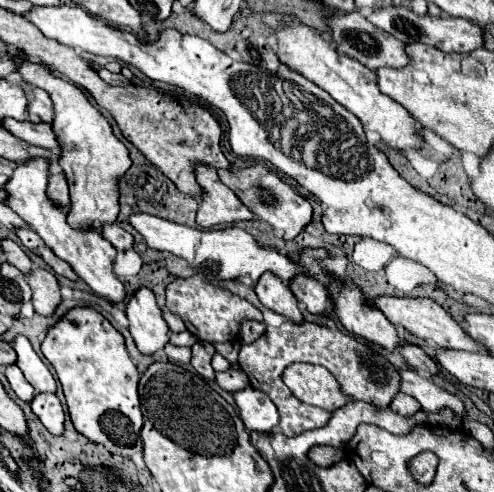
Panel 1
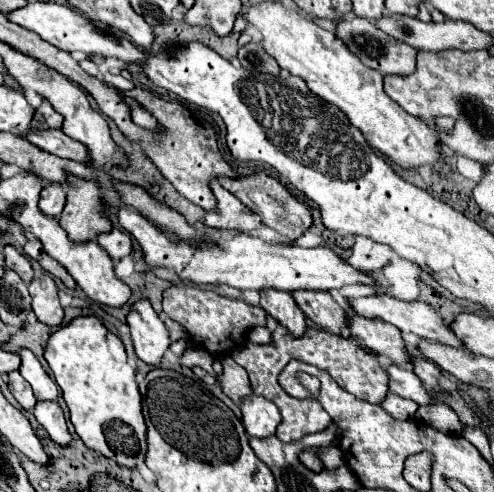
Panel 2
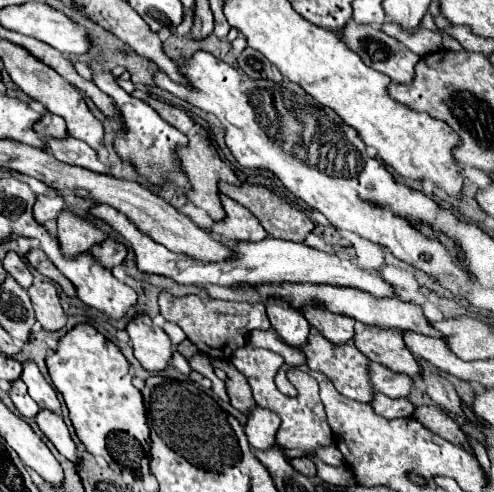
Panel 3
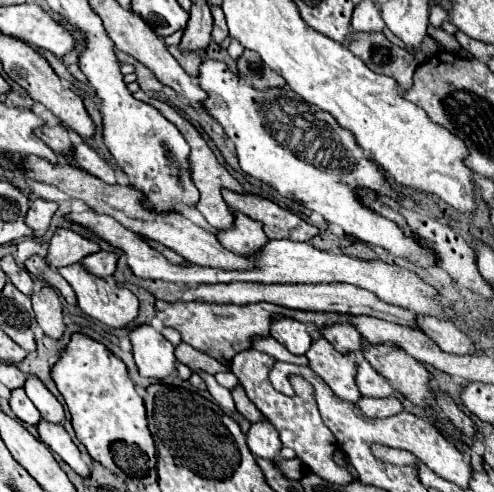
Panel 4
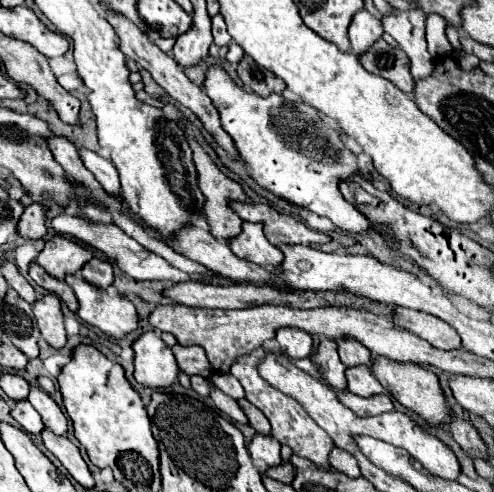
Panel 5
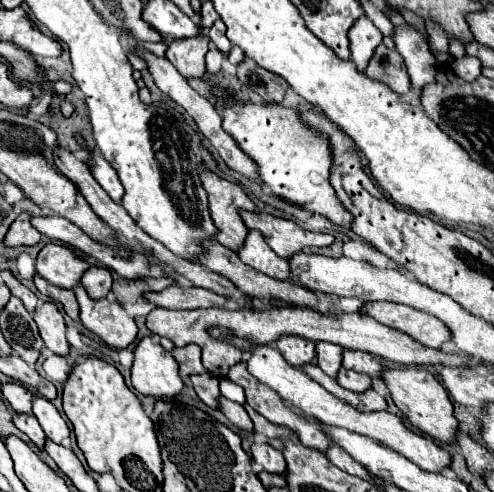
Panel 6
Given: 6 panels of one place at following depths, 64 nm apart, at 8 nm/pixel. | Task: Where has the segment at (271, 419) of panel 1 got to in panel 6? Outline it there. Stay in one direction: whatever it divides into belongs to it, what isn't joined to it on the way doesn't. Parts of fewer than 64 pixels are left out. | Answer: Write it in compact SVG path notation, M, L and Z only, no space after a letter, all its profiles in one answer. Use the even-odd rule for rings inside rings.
M252 444L252 458L268 474L278 474L278 476L286 474L286 460L284 460L282 452L270 448L268 444Z

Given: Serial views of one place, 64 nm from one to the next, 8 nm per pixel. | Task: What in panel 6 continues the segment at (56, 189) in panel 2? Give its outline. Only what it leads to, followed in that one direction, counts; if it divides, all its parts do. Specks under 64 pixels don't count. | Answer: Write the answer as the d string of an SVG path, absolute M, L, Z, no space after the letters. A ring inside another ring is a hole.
M20 214L12 222L8 234L4 236L4 244L10 246L10 248L16 248L16 246L34 246L34 244L40 242L40 238L42 236L38 232L34 232L34 228L30 224L30 214Z

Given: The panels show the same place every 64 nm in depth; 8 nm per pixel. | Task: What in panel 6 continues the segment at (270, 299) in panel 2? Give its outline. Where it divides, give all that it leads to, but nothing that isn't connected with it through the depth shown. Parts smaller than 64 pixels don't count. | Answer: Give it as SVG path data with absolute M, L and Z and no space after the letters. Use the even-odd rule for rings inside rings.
M284 336L276 340L276 348L284 356L284 360L294 368L302 368L304 364L314 360L314 342L298 336Z

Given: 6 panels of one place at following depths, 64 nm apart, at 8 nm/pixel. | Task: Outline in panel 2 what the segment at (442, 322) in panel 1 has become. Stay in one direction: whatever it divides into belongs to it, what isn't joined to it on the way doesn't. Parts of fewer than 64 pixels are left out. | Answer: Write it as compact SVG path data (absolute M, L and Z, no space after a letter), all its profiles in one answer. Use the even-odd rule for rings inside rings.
M372 294L372 296L364 296L364 298L346 298L346 304L348 304L348 308L354 314L358 314L362 318L368 318L368 320L384 320L384 322L396 326L402 332L416 334L418 338L436 340L440 344L448 344L448 346L460 348L460 340L456 340L456 336L452 336L452 332L448 332L446 322L440 316L436 316L434 310L432 310L432 306L426 304L426 302L402 302L402 300L384 296L384 294Z

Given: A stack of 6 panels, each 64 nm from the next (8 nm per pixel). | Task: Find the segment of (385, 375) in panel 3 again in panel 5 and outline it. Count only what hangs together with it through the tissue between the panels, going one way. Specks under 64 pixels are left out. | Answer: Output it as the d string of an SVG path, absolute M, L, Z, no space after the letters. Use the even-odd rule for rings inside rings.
M348 368L346 382L348 382L348 390L358 396L372 396L372 394L380 394L384 390L380 386L380 382L374 378L372 370L368 370L368 368Z

